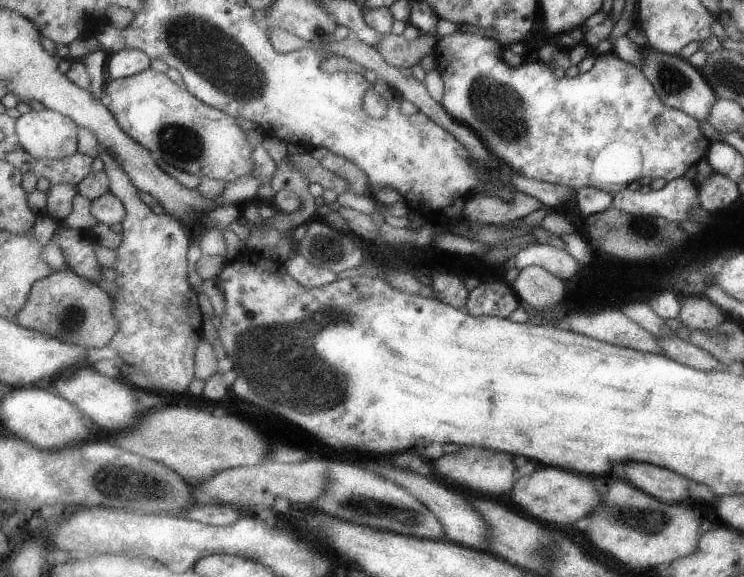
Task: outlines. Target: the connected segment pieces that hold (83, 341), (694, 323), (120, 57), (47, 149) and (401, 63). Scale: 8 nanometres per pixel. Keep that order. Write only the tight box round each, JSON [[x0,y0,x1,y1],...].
[[15,268,120,348],[678,294,728,330],[108,49,151,80],[15,108,79,159],[371,34,437,70]]

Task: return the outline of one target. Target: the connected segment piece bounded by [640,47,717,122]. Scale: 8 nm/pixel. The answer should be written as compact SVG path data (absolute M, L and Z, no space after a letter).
M647 47L643 49L643 52L641 72L652 84L660 101L665 106L692 116L698 122L707 121L712 104L716 101L717 96L709 83L703 78L700 69L696 69L678 55L660 53Z

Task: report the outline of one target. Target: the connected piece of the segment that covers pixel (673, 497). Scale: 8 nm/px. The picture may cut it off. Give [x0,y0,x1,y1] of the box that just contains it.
[623,463,689,503]

